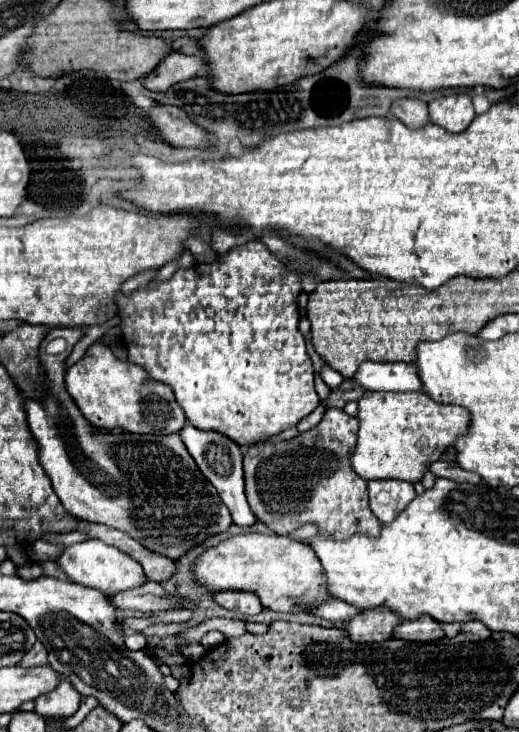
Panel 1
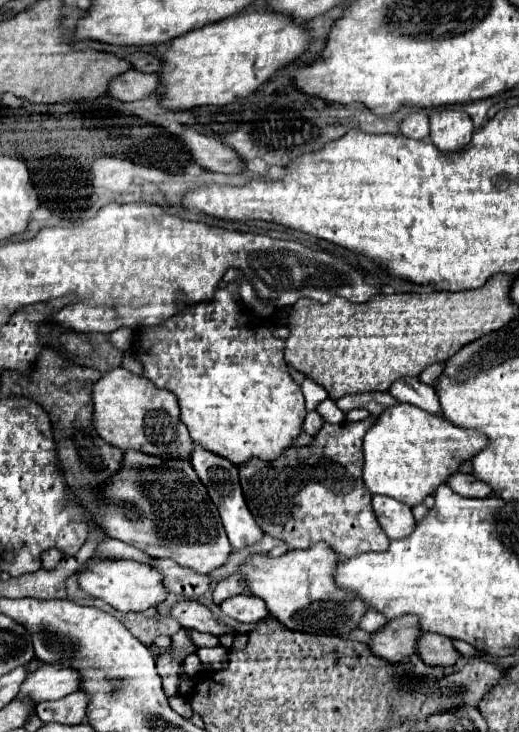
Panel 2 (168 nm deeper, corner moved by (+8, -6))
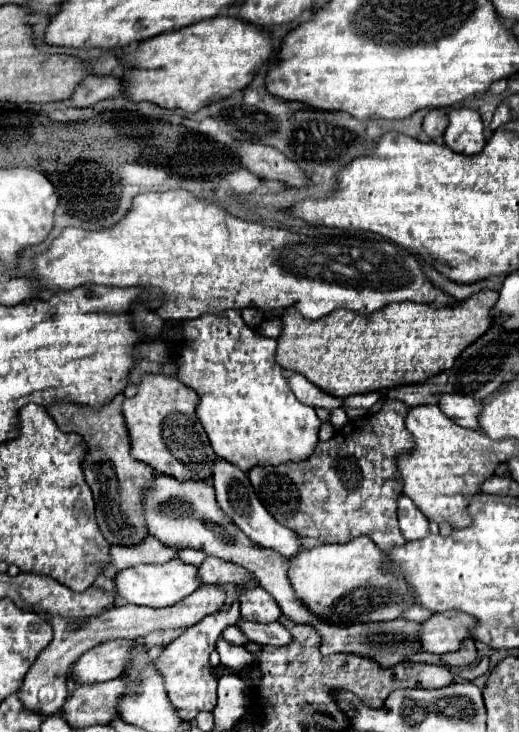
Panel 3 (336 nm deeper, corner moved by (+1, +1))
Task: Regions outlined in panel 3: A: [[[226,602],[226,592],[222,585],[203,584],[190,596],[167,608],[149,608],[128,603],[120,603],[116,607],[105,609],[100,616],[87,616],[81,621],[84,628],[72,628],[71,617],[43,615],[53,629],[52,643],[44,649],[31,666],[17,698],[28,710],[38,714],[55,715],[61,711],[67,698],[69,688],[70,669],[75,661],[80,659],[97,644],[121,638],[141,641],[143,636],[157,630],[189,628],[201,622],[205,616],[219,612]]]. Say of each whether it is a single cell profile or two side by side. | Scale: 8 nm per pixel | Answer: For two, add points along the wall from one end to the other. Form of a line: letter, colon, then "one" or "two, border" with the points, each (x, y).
A: one

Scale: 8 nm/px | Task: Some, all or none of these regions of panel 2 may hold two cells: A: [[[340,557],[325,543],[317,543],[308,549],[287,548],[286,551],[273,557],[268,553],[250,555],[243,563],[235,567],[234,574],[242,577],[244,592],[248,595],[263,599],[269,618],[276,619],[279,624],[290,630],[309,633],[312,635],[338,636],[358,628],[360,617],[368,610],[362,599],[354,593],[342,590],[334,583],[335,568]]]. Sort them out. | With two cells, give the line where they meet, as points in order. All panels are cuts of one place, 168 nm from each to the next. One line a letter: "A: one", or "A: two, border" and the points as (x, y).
A: one

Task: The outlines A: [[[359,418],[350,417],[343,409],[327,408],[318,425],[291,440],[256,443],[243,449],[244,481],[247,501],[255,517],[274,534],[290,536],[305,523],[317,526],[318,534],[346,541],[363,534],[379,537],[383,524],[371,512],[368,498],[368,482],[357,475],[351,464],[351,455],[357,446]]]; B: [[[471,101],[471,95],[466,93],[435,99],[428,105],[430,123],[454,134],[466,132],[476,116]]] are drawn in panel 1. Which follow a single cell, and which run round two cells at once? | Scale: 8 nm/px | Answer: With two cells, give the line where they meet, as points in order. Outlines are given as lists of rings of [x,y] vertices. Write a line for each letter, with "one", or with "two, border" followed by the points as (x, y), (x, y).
A: one
B: one

